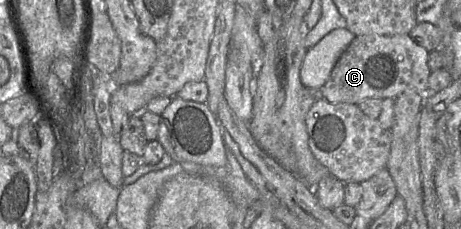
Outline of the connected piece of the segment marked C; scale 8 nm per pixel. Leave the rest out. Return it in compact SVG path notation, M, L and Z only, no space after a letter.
M409 34L356 36L322 87L322 97L331 103L357 105L366 98L395 99L405 91L425 96L431 74L428 58L429 51L416 44Z

